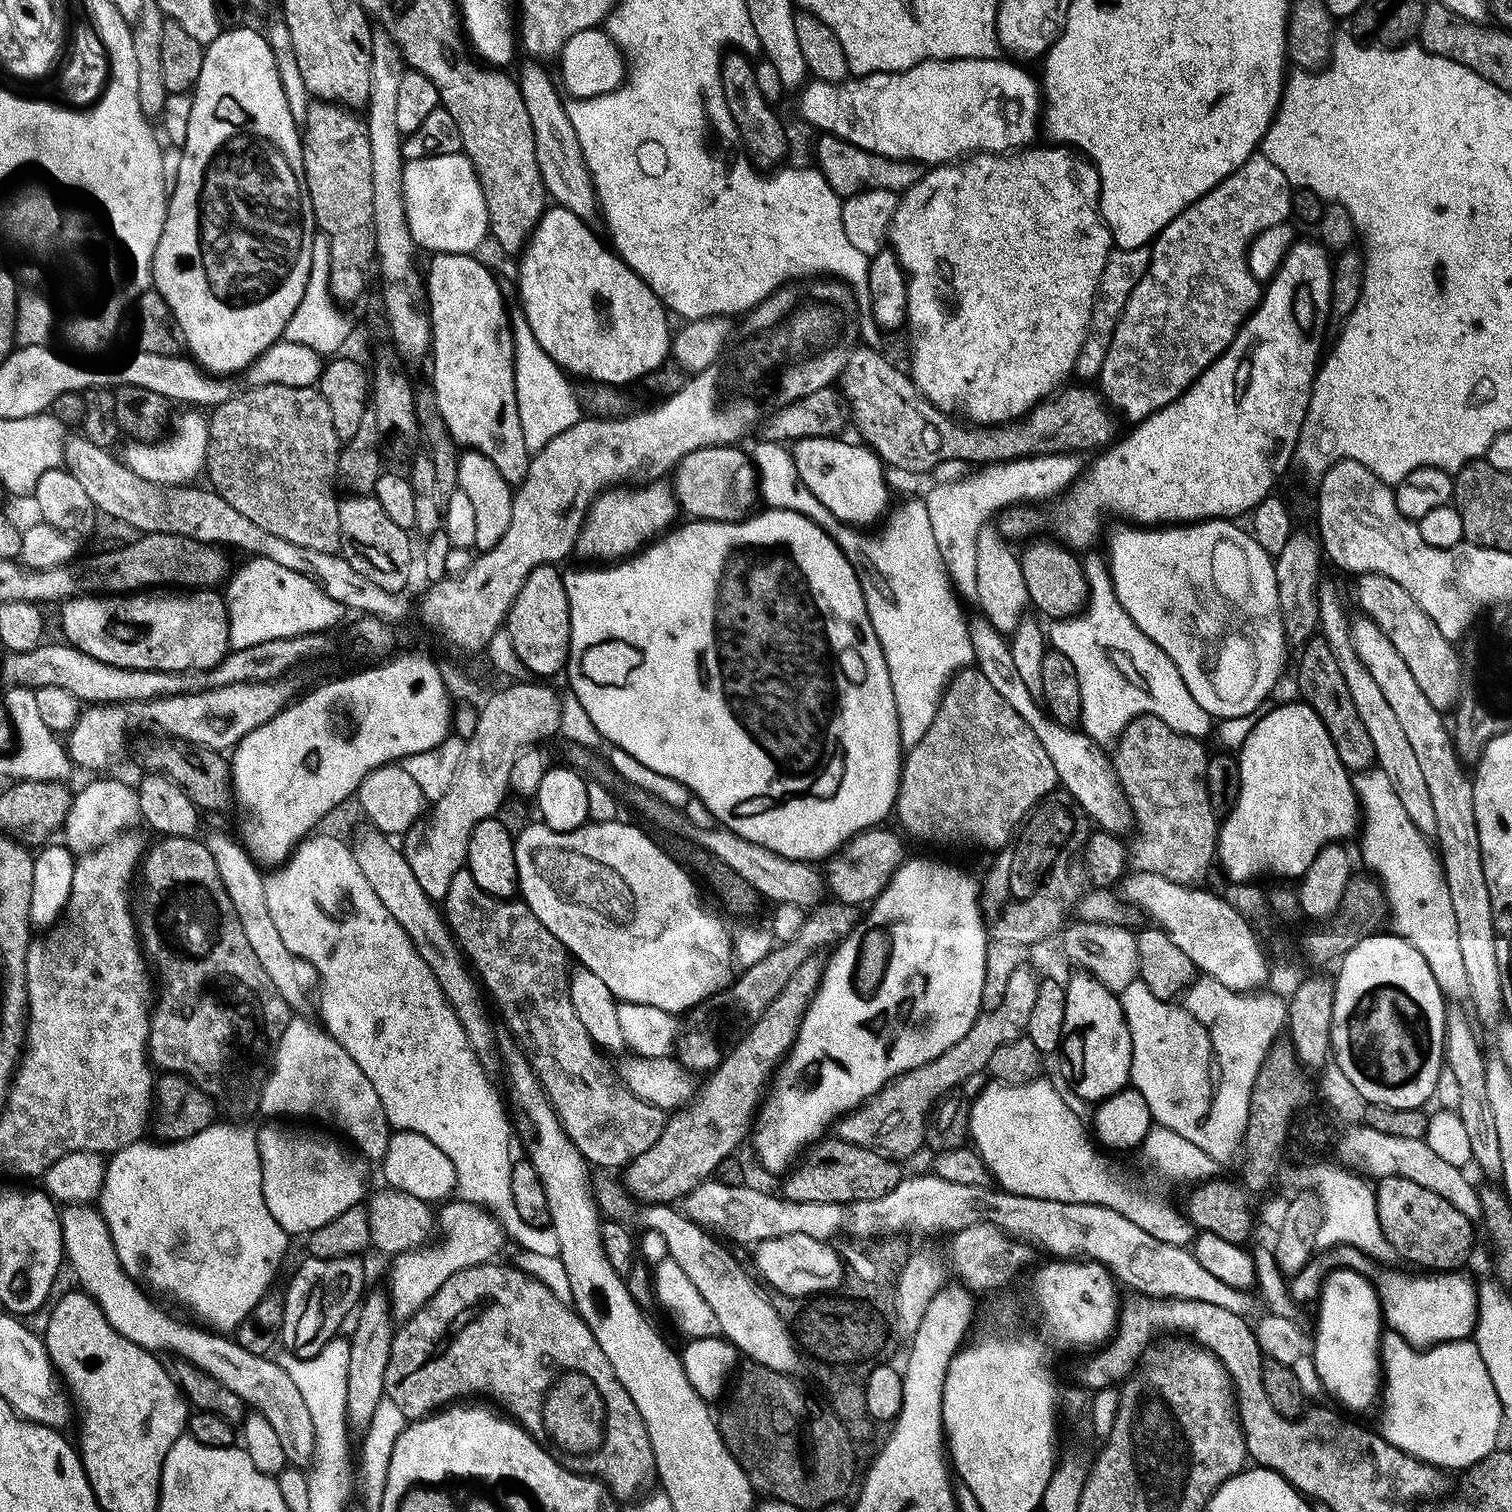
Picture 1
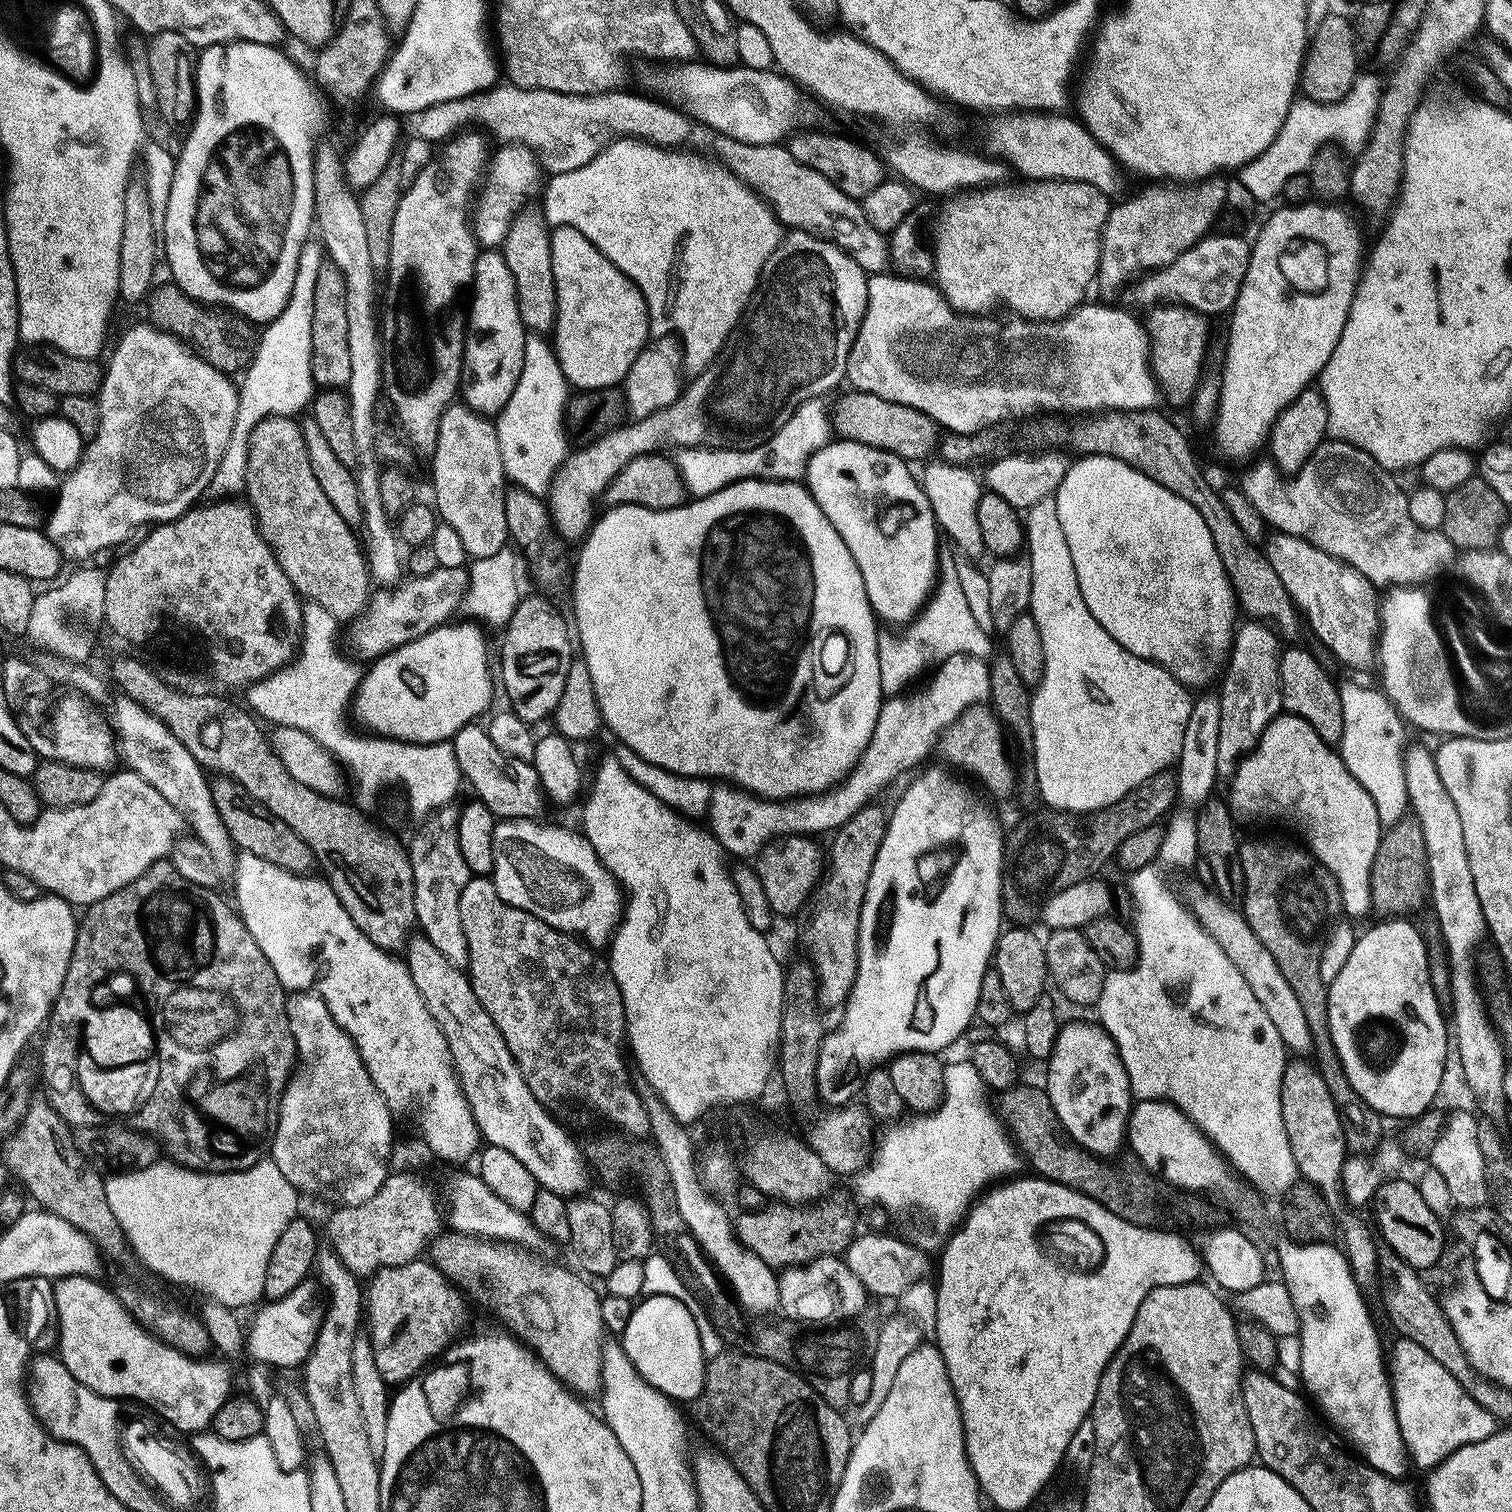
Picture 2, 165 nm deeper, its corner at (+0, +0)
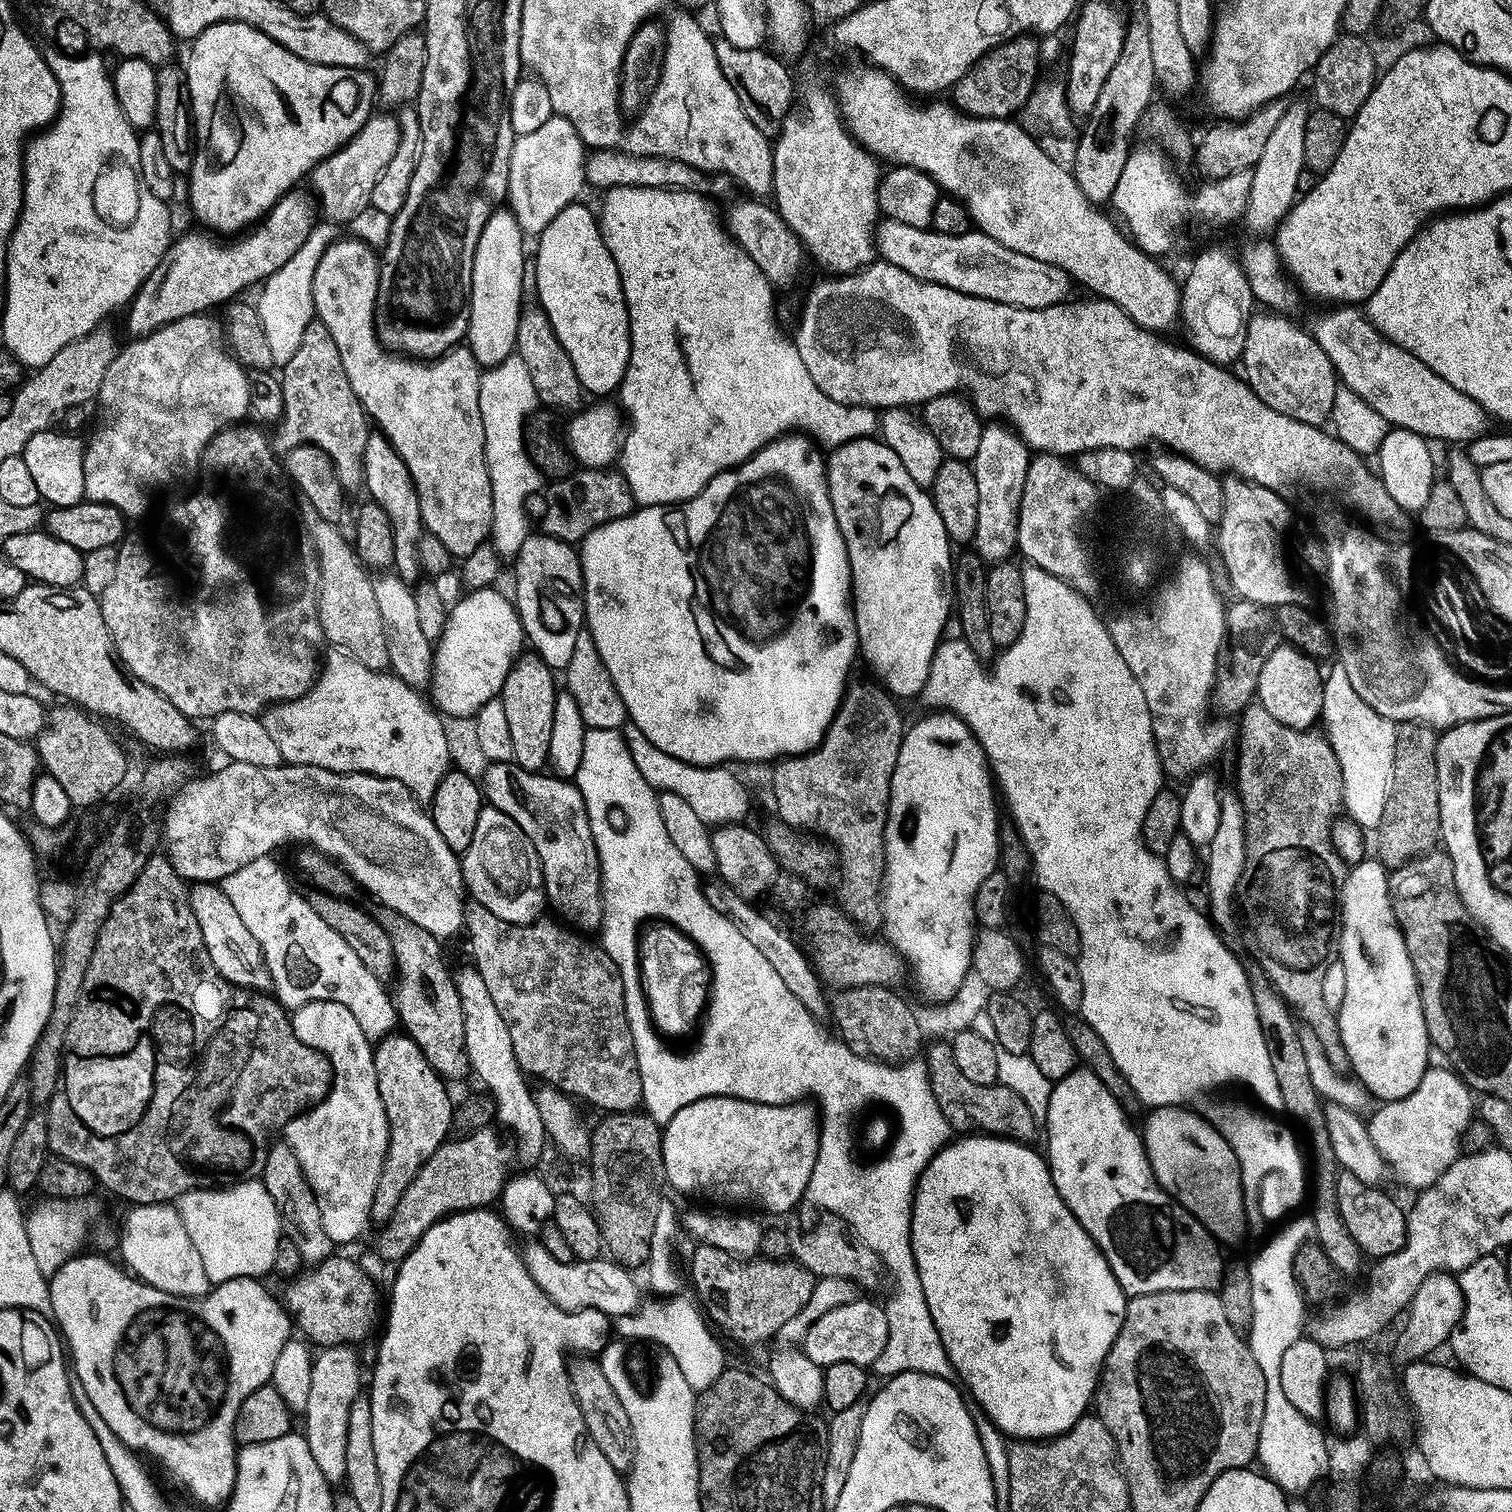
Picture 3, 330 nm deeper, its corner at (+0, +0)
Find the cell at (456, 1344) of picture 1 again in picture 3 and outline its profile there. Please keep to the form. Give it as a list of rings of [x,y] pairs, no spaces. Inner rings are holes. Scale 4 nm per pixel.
[[[333,1254],[323,1262],[301,1271],[287,1281],[282,1303],[293,1325],[305,1332],[313,1345],[331,1346],[337,1342],[356,1342],[368,1332],[368,1311],[376,1304],[372,1280],[348,1256]]]

